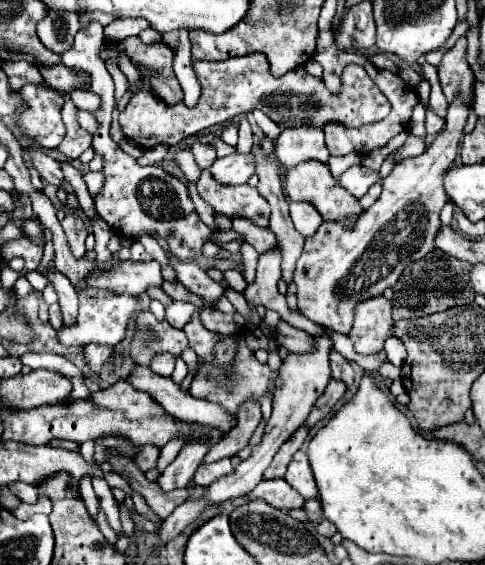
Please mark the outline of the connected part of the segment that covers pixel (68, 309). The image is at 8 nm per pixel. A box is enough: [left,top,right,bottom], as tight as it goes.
[46,270,78,326]

